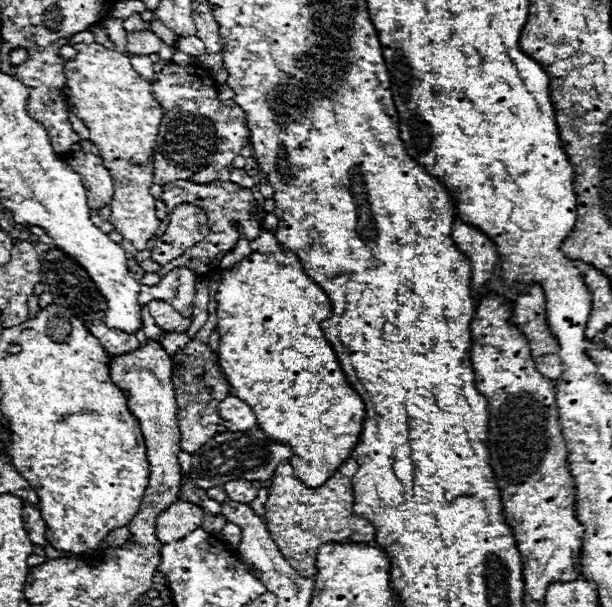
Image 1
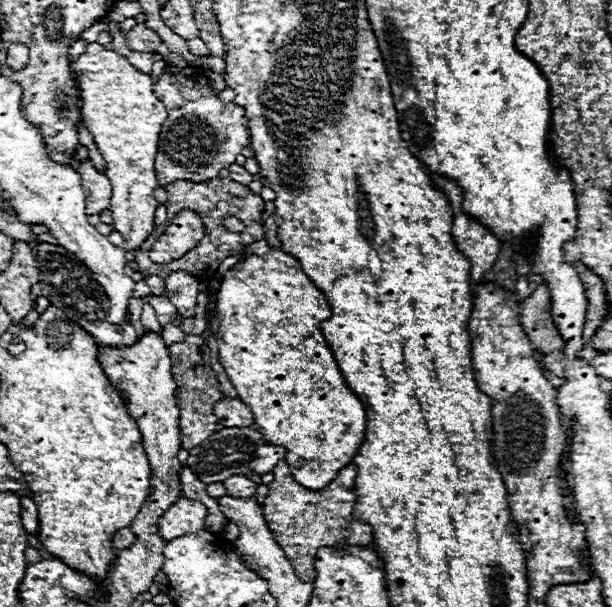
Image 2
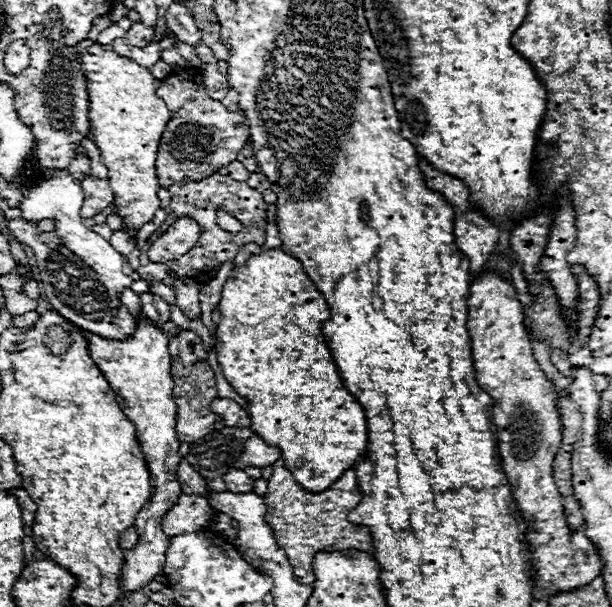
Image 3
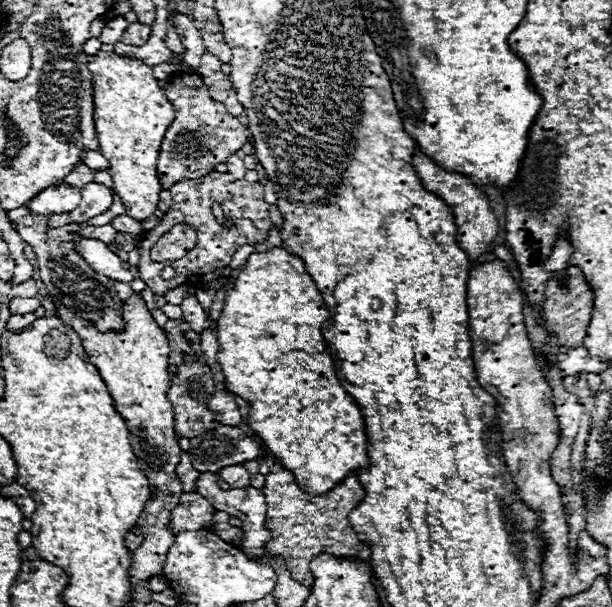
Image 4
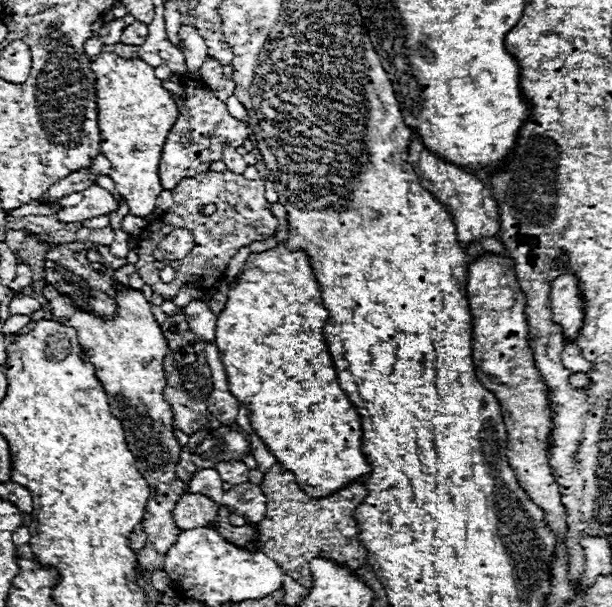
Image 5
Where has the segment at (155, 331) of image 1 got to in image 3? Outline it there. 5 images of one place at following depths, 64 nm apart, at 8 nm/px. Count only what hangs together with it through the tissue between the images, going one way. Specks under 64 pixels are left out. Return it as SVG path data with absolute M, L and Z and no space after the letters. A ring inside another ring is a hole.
M144 292L144 294L140 294L144 316L146 316L146 318L150 318L150 320L156 324L156 320L158 320L158 312L156 312L156 306L154 306L152 298L154 298L154 294L152 294L152 292Z

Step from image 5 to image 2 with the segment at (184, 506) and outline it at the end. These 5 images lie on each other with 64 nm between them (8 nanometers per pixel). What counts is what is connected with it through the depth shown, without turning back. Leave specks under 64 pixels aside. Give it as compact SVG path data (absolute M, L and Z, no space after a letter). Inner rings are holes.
M182 496L170 510L166 510L160 516L160 520L158 520L160 536L170 542L172 538L198 532L200 528L204 528L206 514L208 514L208 508L202 502L198 502L198 500L194 502L194 500Z

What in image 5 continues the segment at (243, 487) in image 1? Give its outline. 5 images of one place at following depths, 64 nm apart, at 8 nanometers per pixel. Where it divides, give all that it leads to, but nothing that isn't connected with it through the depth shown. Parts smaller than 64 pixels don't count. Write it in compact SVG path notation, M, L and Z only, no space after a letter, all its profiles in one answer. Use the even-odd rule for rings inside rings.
M224 460L216 464L220 478L228 484L244 484L248 482L248 466L242 460Z

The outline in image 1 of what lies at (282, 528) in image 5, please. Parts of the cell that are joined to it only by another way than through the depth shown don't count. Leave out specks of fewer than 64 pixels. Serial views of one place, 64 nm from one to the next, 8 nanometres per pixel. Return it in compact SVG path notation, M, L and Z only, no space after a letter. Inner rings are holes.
M352 458L336 470L336 474L320 488L306 488L296 476L288 462L280 462L274 470L272 484L268 488L268 500L264 504L264 520L272 540L280 546L280 552L288 562L298 570L300 576L312 578L316 574L316 550L326 542L372 542L374 526L368 520L354 516L354 496L352 496L352 478L358 472L358 466Z

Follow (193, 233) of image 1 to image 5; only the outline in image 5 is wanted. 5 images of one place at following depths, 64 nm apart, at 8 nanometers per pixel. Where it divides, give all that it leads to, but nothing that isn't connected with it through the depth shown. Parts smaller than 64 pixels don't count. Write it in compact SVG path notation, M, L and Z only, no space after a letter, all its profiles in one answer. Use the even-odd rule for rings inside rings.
M172 230L154 250L154 258L160 262L180 260L194 248L194 238L188 230Z

